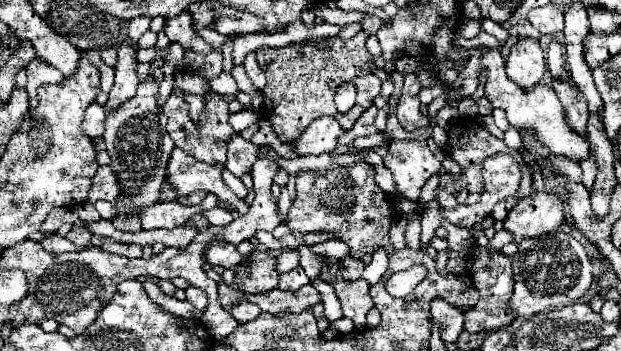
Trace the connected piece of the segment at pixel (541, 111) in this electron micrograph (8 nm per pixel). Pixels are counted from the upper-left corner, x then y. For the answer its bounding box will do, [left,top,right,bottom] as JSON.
[481,48,591,162]

